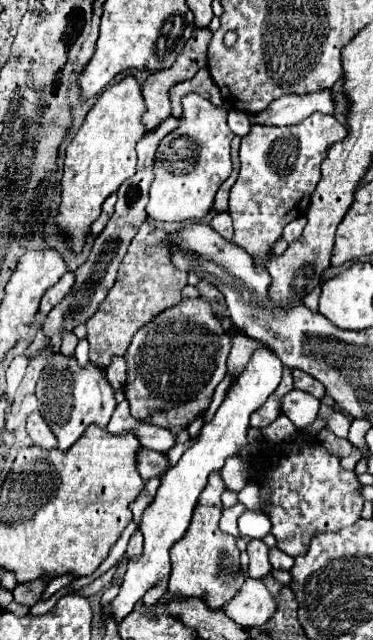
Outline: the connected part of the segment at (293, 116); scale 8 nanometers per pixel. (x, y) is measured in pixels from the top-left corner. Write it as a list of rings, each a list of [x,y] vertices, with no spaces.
[[[319,91],[313,95],[283,95],[273,101],[263,113],[249,115],[251,125],[295,125],[311,113],[333,113],[335,105],[331,91]]]

